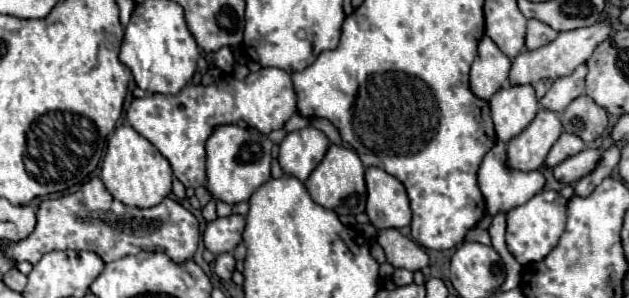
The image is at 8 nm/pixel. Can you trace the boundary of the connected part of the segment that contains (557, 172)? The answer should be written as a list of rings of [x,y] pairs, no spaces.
[[[585,148],[583,152],[563,160],[553,168],[555,180],[559,180],[561,184],[571,184],[581,180],[587,172],[591,172],[591,164],[595,164],[595,156],[599,156],[599,150]]]

